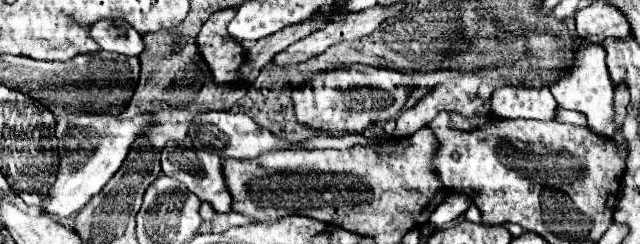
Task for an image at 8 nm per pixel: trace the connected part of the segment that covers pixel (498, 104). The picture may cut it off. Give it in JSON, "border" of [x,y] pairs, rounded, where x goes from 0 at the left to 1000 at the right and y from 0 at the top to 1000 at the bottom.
{"border":[[[780,357],[767,381],[767,455],[786,488],[867,488],[867,439],[855,439],[855,373],[848,365],[852,357]]]}

